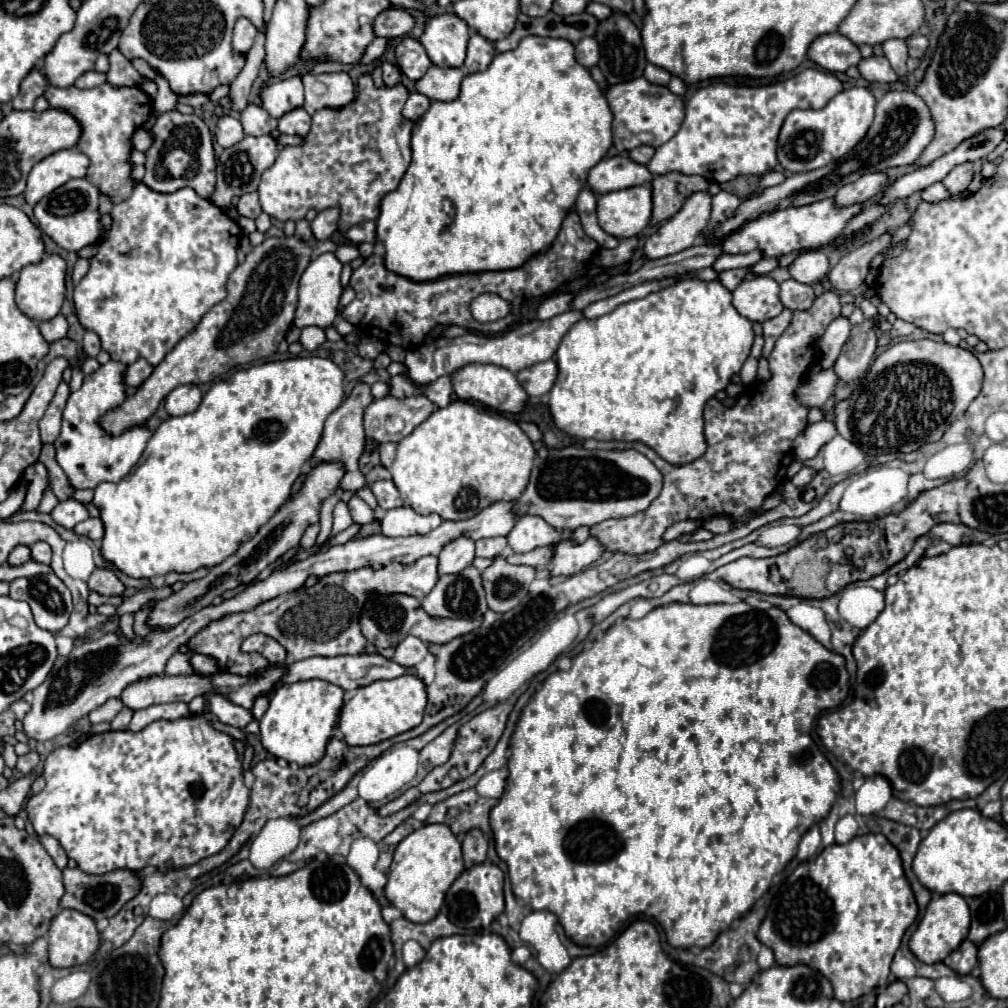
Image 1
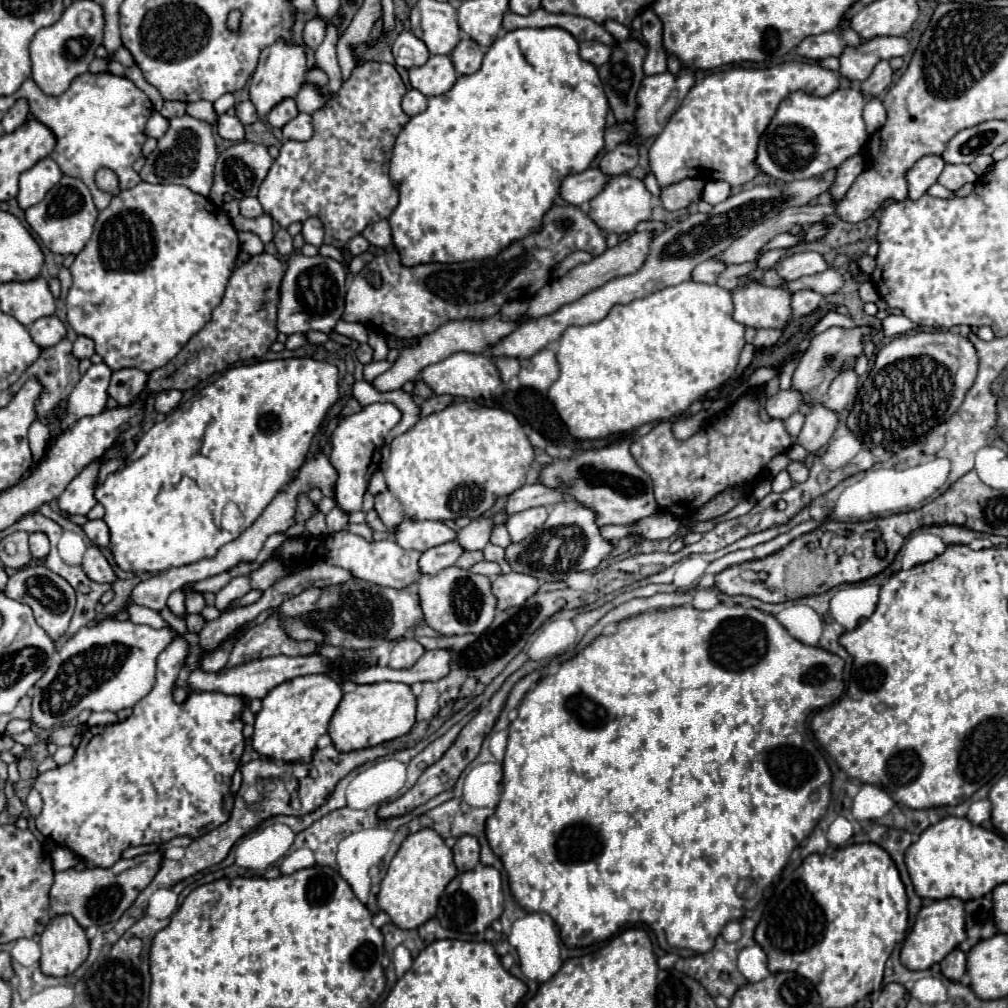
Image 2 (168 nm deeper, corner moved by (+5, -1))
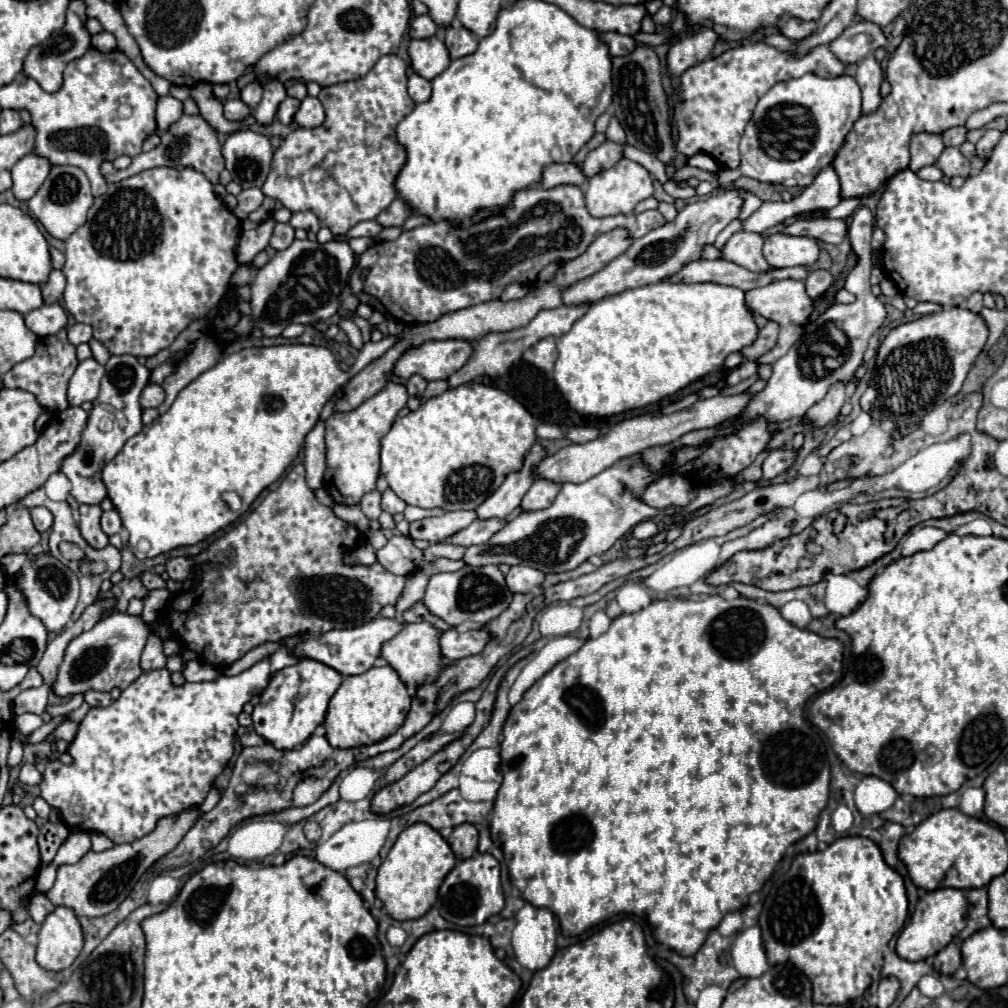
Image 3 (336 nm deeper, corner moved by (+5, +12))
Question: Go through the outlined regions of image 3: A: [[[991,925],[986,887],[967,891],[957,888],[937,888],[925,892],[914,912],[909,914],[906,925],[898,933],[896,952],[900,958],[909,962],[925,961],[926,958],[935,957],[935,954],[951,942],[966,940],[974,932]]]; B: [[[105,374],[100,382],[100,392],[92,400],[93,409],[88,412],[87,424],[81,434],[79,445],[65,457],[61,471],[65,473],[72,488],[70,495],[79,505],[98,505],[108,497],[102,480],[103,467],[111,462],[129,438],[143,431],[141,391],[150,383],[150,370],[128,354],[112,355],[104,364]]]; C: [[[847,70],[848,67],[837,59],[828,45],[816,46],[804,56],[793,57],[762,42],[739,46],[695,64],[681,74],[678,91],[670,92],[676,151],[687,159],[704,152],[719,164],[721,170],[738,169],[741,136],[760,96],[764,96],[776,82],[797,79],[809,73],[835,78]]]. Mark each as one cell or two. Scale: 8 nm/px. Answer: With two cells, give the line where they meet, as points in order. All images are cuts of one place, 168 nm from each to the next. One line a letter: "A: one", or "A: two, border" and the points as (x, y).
A: two, border (964, 891), (967, 901), (967, 915), (964, 928), (957, 935), (958, 939)
B: one
C: one

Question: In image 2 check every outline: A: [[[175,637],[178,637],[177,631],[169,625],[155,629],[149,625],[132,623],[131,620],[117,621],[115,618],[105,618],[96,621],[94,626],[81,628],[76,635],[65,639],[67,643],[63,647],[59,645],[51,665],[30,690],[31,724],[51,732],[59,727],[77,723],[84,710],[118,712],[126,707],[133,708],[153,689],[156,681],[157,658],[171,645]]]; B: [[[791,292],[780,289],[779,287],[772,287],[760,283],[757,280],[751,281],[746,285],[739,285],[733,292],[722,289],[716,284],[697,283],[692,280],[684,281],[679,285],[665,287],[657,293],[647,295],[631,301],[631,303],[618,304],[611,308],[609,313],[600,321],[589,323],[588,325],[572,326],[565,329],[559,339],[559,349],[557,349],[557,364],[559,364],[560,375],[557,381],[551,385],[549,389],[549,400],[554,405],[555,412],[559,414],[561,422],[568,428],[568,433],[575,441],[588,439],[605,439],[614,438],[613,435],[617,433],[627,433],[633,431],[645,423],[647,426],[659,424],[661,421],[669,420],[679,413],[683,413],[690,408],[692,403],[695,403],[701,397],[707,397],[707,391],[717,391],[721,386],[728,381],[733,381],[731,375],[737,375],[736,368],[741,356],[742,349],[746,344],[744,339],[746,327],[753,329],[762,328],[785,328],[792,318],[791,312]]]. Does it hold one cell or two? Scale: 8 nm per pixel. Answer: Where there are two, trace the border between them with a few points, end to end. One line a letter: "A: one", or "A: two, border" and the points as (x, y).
A: one
B: two, border (732, 292), (731, 302), (733, 308), (731, 315), (745, 327)

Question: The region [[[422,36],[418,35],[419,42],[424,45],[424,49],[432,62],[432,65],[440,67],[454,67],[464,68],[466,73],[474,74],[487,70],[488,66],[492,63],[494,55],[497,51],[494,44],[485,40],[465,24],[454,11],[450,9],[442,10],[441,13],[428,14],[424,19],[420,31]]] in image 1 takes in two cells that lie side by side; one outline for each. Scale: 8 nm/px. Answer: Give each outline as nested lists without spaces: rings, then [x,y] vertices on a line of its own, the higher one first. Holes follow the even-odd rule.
[[[445,9],[441,13],[428,14],[420,31],[423,30],[422,36],[418,35],[417,38],[424,45],[432,65],[463,68],[468,42],[472,33],[472,30],[468,27],[468,24],[465,24],[464,20],[461,20],[454,11]]]
[[[472,32],[463,65],[464,71],[474,74],[487,70],[495,54],[497,54],[497,51],[493,43],[489,42],[489,40],[485,40],[480,34]]]

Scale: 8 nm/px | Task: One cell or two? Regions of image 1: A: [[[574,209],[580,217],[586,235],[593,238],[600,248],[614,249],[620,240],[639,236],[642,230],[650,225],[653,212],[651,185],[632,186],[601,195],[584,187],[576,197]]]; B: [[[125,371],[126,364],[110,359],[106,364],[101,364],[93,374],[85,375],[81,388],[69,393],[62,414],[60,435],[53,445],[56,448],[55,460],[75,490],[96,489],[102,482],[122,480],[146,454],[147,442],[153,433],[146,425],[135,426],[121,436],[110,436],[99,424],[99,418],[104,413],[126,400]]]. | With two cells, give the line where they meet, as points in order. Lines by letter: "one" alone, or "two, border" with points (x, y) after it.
A: two, border (599, 195), (596, 201), (597, 223), (607, 233), (614, 235), (619, 240)
B: one

